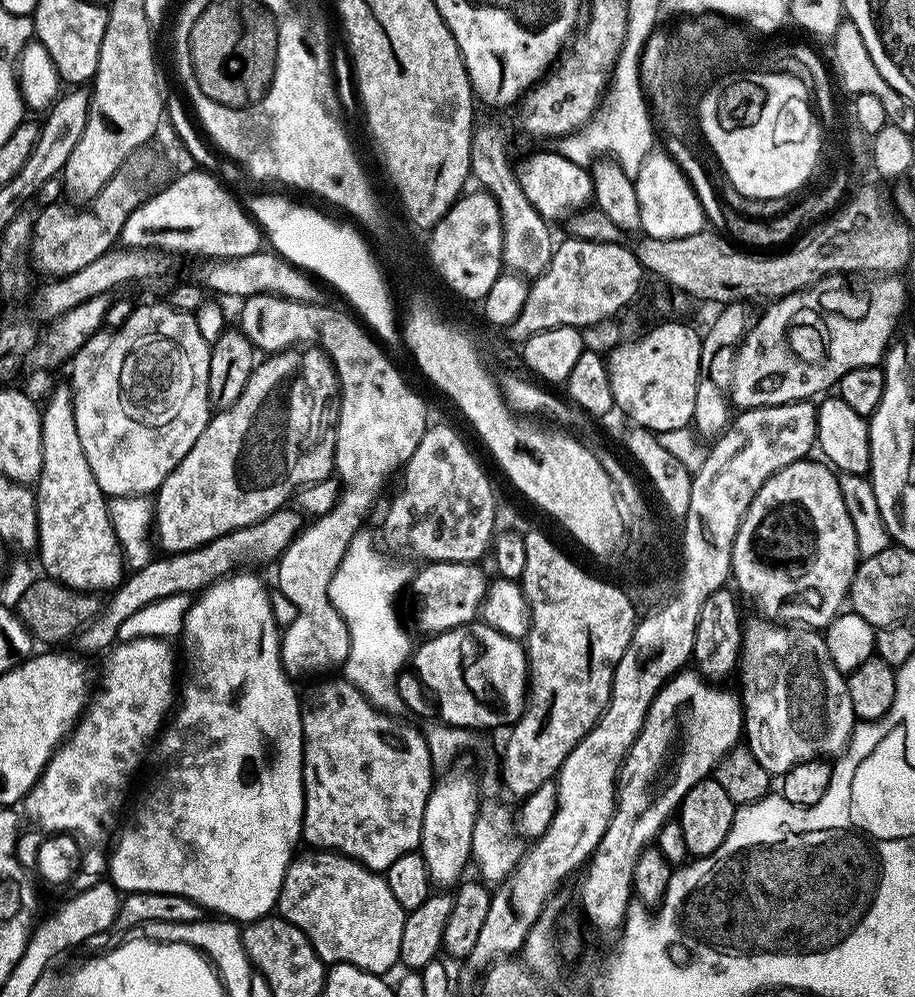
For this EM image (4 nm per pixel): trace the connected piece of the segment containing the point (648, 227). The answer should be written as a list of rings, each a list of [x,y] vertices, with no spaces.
[[[654,150],[642,162],[642,170],[634,177],[638,194],[638,214],[642,214],[640,227],[643,235],[654,238],[686,238],[705,231],[704,208],[692,189],[693,181],[660,150]]]

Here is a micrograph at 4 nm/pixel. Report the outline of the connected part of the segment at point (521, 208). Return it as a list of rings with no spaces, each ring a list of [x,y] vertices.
[[[477,127],[472,134],[472,149],[470,150],[470,176],[477,180],[479,187],[489,192],[498,202],[502,218],[502,261],[505,269],[511,270],[525,278],[541,276],[550,266],[550,258],[554,247],[549,221],[534,210],[530,198],[522,194],[520,177],[514,164],[508,161],[508,144],[504,136],[496,128]]]

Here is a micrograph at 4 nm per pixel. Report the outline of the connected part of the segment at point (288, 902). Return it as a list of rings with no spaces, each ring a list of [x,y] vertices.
[[[304,850],[293,859],[286,870],[278,901],[279,915],[298,926],[302,934],[314,946],[314,950],[325,965],[353,964],[367,972],[388,974],[392,967],[397,967],[402,946],[402,926],[405,910],[398,906],[394,894],[390,894],[387,879],[381,873],[372,872],[356,860],[341,856],[339,852],[327,850]]]

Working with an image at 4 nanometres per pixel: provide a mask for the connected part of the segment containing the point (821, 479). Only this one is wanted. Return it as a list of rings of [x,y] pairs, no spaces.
[[[805,458],[778,470],[778,474],[771,476],[762,490],[758,490],[734,538],[731,579],[734,584],[736,580],[735,587],[741,597],[752,599],[763,619],[773,624],[823,630],[845,607],[851,580],[862,557],[854,534],[854,522],[850,522],[846,502],[842,502],[837,473],[827,463],[812,459]]]

